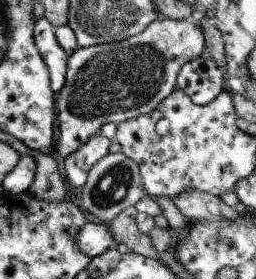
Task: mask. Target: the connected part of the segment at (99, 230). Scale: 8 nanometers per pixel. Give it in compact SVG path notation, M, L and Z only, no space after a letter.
M103 222L87 223L85 226L81 226L81 232L77 232L75 244L86 254L89 254L91 259L107 252L109 248L117 249L118 245L113 240L110 224L103 224Z

